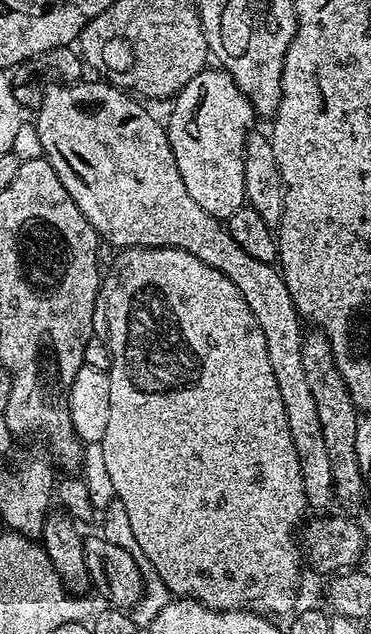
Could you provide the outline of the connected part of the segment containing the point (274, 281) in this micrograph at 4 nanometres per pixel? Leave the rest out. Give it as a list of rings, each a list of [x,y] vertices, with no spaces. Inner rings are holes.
[[[54,82],[42,92],[42,101],[38,104],[38,118],[36,125],[40,136],[41,145],[43,146],[43,157],[50,163],[52,170],[60,178],[64,190],[76,202],[76,206],[88,218],[88,222],[98,231],[99,237],[110,244],[115,244],[115,249],[123,248],[179,248],[220,270],[240,294],[244,294],[244,302],[248,302],[248,310],[256,314],[256,322],[260,322],[260,330],[264,330],[264,342],[268,346],[268,360],[272,362],[272,374],[276,374],[276,386],[280,386],[280,398],[284,401],[284,414],[288,414],[288,428],[292,430],[292,446],[296,446],[296,454],[300,458],[300,482],[304,482],[304,494],[306,495],[307,505],[314,510],[326,510],[329,504],[335,503],[334,499],[334,479],[332,478],[332,458],[330,457],[330,448],[324,443],[324,430],[320,427],[320,413],[316,411],[316,401],[312,399],[312,389],[308,387],[308,377],[304,374],[304,358],[302,357],[302,338],[304,335],[304,324],[298,315],[296,306],[292,302],[292,294],[288,294],[288,286],[284,282],[281,271],[274,264],[260,262],[260,258],[252,258],[236,243],[236,238],[232,238],[229,227],[223,221],[217,220],[208,210],[201,208],[198,203],[192,199],[192,194],[188,194],[188,189],[184,187],[184,178],[180,178],[180,170],[176,170],[176,158],[172,154],[172,146],[168,142],[168,134],[164,127],[163,121],[157,120],[148,109],[145,103],[139,102],[129,91],[123,91],[114,87],[111,83],[100,82],[100,84],[86,84],[87,82],[65,83]]]

